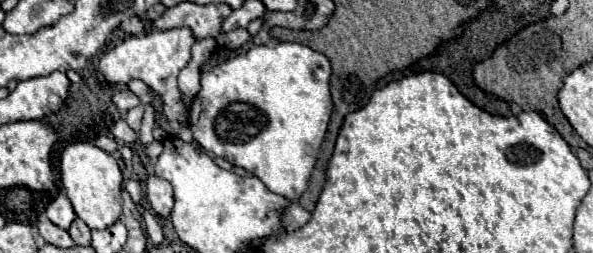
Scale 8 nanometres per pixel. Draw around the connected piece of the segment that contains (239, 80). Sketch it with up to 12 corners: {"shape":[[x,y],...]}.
{"shape":[[255,45],[201,73],[203,151],[295,201],[333,111],[327,57]]}

